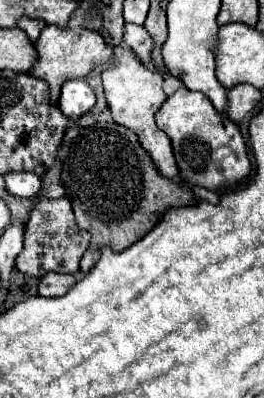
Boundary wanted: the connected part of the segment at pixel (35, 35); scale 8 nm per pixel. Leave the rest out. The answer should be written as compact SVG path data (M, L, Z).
M23 17L23 19L17 23L17 27L21 27L33 43L39 39L39 33L43 31L45 25L47 25L47 23L45 23L43 19L27 19L27 17Z

